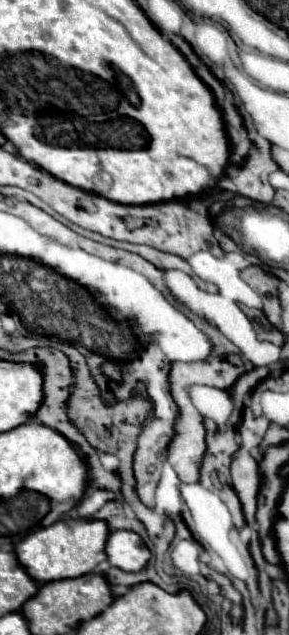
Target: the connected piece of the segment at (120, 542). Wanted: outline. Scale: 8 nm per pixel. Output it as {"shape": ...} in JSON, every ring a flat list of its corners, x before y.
{"shape":[[111,531,107,539,107,561,123,571,141,571,153,557,151,549,133,531]]}

